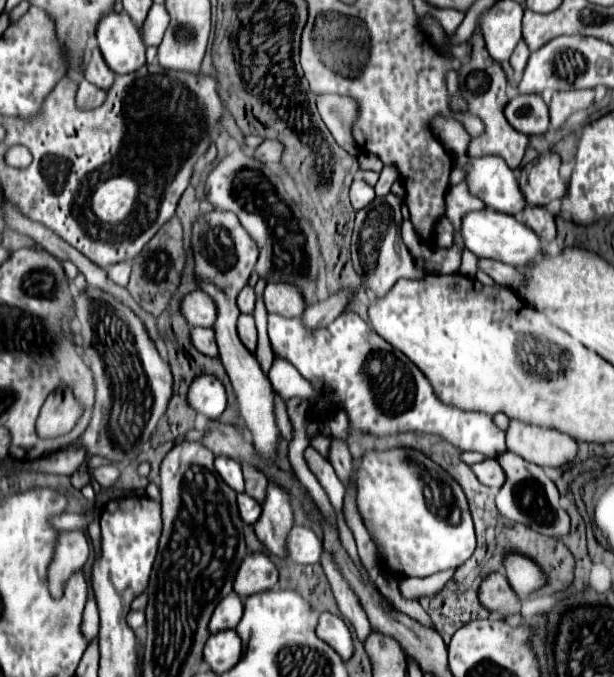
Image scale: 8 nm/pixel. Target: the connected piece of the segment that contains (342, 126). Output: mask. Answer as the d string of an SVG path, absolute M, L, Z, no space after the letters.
M324 94L316 96L318 112L332 132L334 140L350 154L358 154L354 136L352 136L352 126L358 118L358 102L348 98L348 96L338 96L338 94Z

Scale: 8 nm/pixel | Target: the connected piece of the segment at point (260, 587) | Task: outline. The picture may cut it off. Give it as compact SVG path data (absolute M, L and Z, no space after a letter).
M250 554L242 560L238 576L234 578L234 592L240 598L248 598L258 592L272 590L278 582L278 570L264 554Z

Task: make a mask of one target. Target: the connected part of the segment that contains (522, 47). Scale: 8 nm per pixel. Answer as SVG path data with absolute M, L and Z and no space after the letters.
M520 40L520 42L518 42L518 46L516 46L516 50L514 50L514 54L510 56L510 64L512 64L514 72L516 72L516 80L520 80L522 72L524 72L524 68L526 68L528 56L530 56L528 46L526 46L526 42L524 42L524 40Z

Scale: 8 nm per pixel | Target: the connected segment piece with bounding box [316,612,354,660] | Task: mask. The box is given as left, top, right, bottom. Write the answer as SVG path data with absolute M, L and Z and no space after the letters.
M322 612L318 618L318 626L316 626L316 636L322 638L326 644L330 644L342 660L348 660L354 652L352 648L352 636L346 628L346 624L342 622L342 618L330 614L330 612Z

